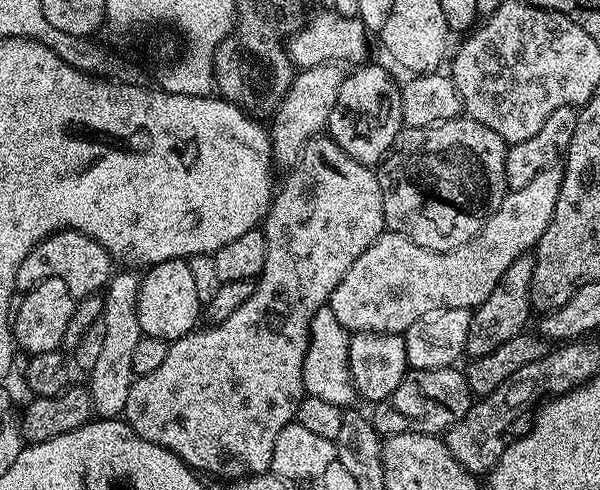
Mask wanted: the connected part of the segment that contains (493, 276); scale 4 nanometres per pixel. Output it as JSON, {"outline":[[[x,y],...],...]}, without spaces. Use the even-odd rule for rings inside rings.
{"outline":[[[551,168],[540,172],[540,176],[536,176],[528,188],[510,190],[496,212],[490,214],[482,231],[472,241],[454,250],[420,248],[403,234],[383,232],[375,242],[368,244],[368,248],[364,248],[364,252],[360,252],[360,256],[356,256],[356,264],[352,264],[344,280],[336,284],[328,303],[331,312],[347,332],[373,331],[375,334],[401,335],[409,326],[416,324],[420,316],[428,316],[428,312],[433,310],[464,308],[473,311],[484,300],[488,300],[488,296],[492,296],[492,288],[496,288],[500,276],[508,272],[508,264],[537,246],[540,236],[544,236],[544,228],[548,228],[552,220],[561,187],[561,169]]]}

